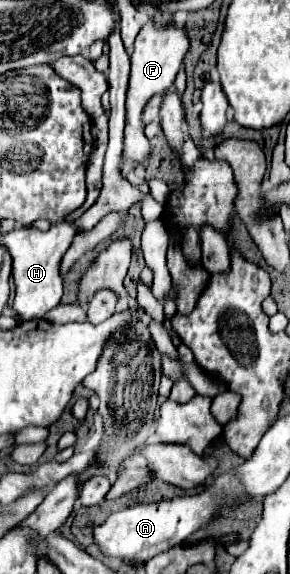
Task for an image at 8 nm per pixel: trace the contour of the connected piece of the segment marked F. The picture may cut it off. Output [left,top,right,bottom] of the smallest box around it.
[124,21,188,169]

